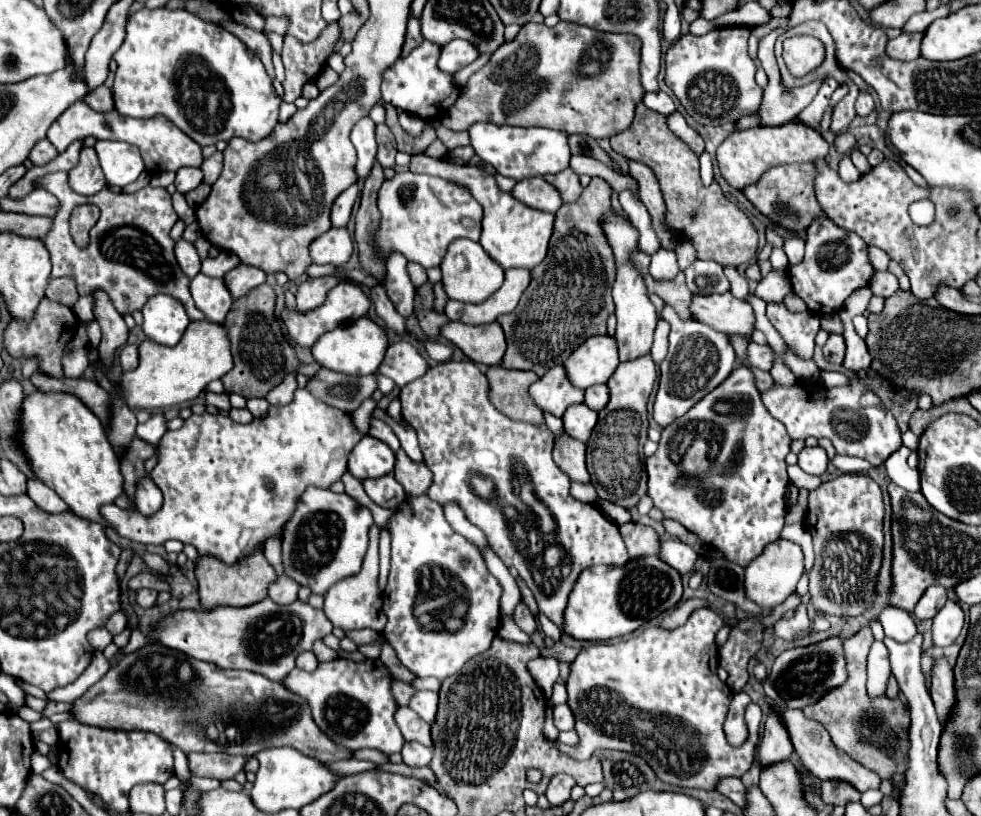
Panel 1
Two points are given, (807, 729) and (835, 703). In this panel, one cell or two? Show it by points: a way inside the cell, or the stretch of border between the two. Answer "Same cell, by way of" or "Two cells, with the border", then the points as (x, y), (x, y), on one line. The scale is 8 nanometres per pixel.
Two cells, with the border (803, 711), (807, 718), (820, 722), (829, 731), (833, 744), (839, 750), (842, 750), (847, 756), (855, 760)

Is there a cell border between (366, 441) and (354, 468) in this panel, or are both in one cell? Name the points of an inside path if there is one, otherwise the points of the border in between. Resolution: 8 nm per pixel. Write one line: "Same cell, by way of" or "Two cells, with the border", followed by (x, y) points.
Same cell, by way of (356, 466)

